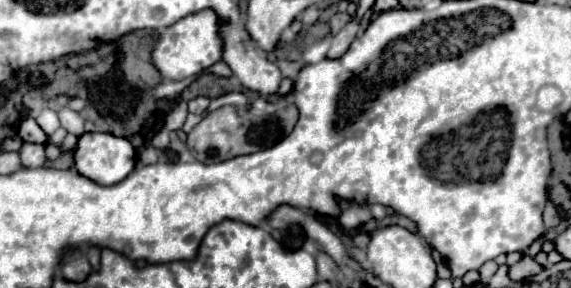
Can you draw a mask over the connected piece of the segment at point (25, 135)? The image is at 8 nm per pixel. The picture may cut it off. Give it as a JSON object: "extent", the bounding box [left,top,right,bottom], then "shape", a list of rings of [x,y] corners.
{"extent":[17,117,47,143],"shape":[[[31,117],[21,119],[17,135],[19,135],[23,141],[27,141],[27,143],[45,143],[45,141],[47,141],[47,135],[45,135],[43,129],[37,125],[37,121],[31,119]]]}

